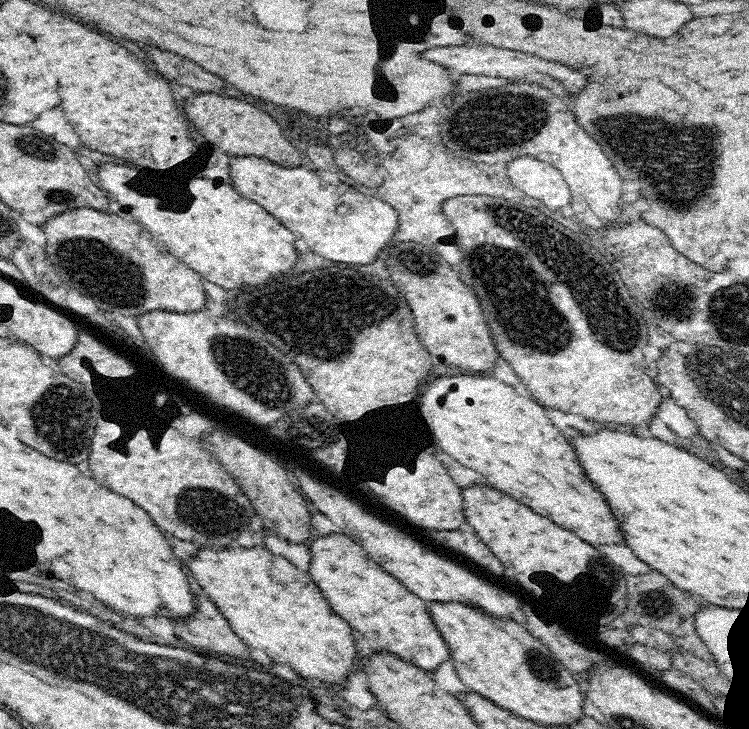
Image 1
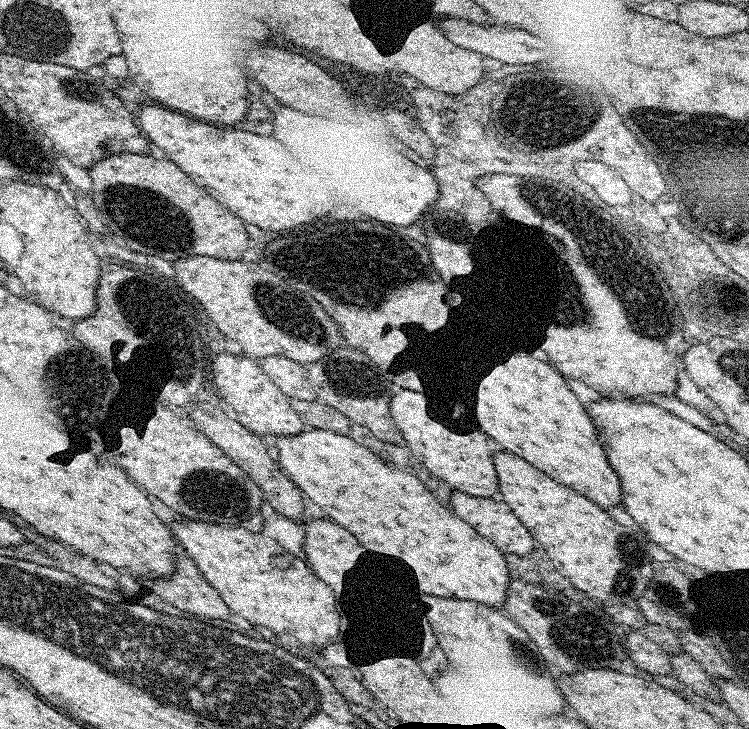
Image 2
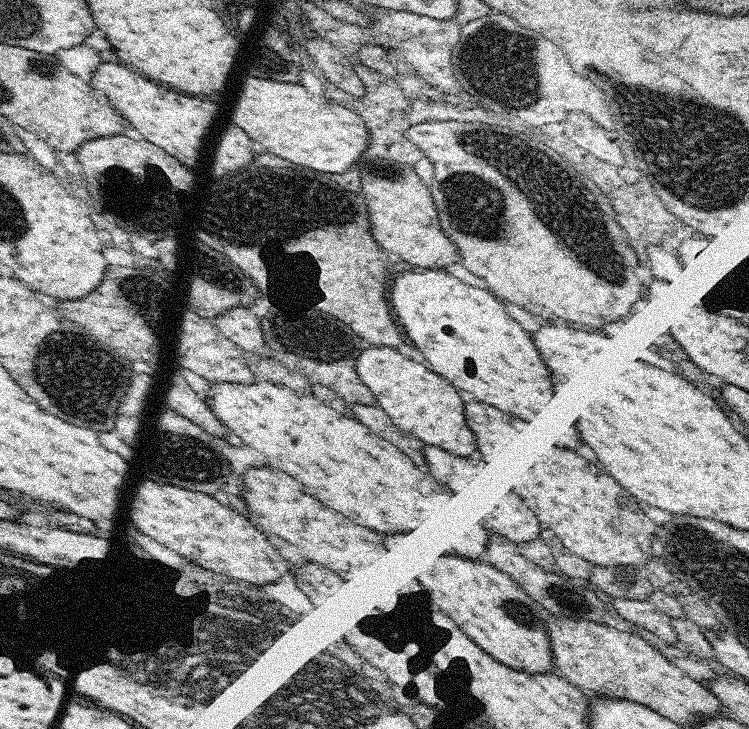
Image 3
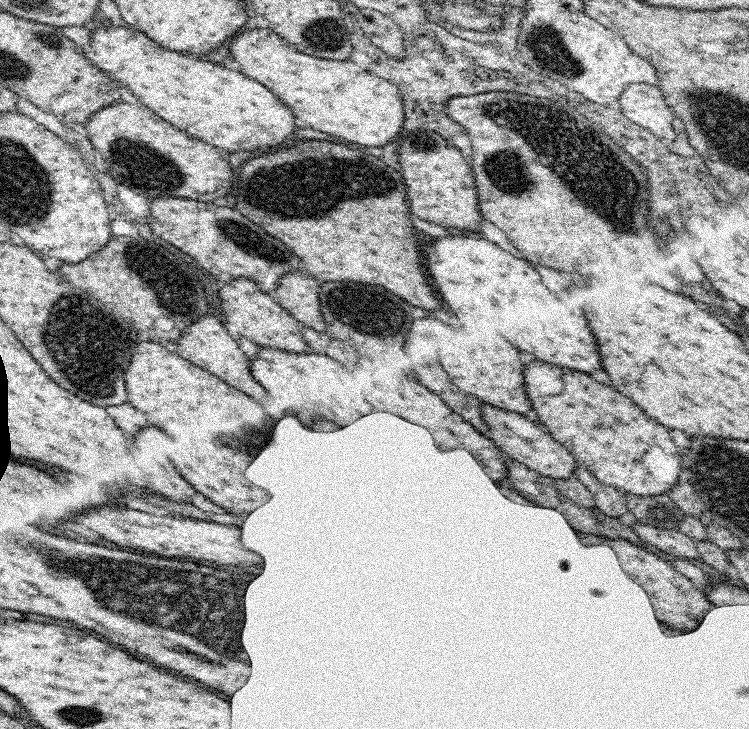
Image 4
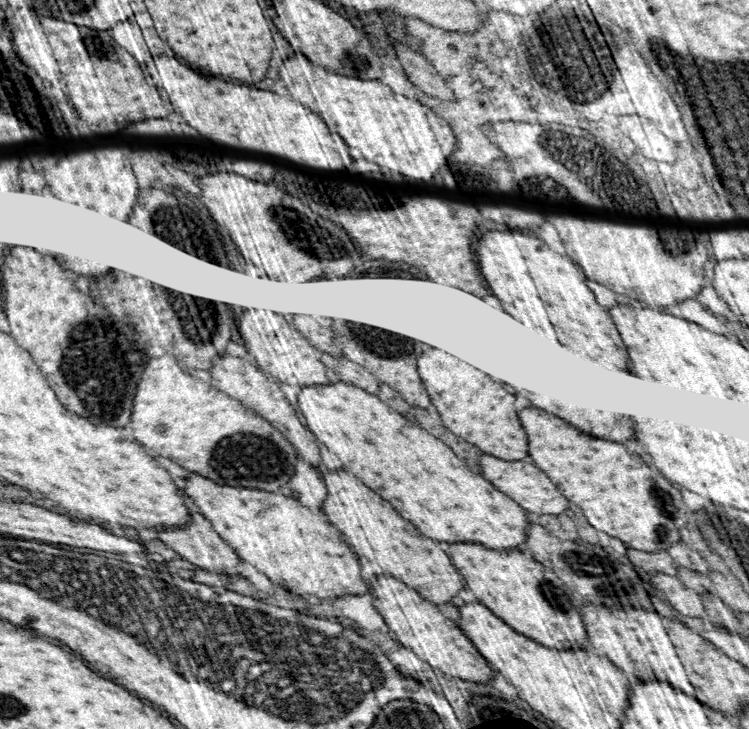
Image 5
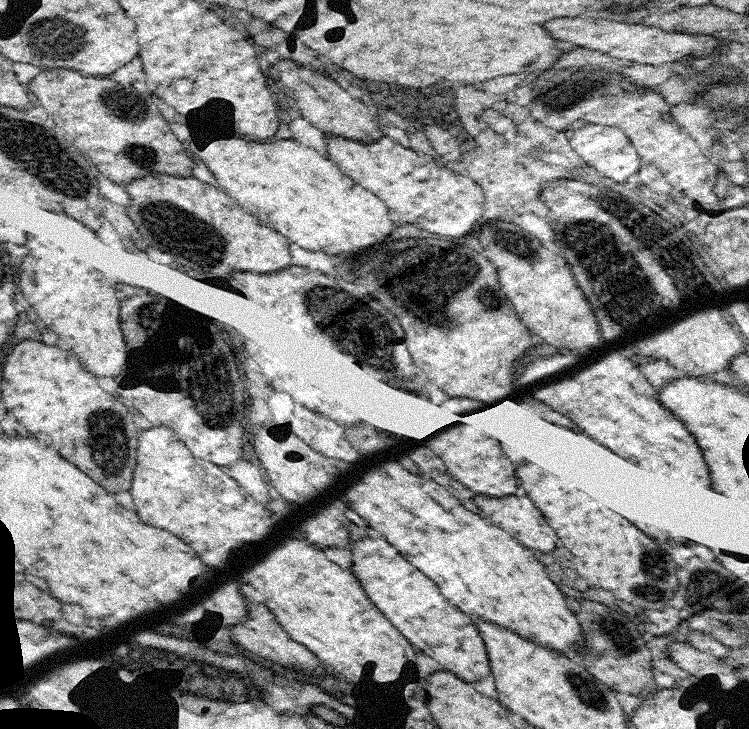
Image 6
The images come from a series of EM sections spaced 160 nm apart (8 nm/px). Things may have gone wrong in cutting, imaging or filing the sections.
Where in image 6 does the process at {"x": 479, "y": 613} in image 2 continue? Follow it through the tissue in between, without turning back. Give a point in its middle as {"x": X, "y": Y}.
{"x": 553, "y": 693}

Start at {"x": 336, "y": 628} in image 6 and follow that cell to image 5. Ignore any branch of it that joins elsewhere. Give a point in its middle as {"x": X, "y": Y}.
{"x": 294, "y": 548}

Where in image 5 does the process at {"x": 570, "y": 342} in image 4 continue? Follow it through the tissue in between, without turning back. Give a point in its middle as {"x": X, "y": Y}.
{"x": 546, "y": 295}

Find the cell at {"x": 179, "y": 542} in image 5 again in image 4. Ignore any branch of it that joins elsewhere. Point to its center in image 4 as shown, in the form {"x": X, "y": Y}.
{"x": 160, "y": 476}

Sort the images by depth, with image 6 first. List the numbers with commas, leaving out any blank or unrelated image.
6, 1, 2, 5, 3, 4

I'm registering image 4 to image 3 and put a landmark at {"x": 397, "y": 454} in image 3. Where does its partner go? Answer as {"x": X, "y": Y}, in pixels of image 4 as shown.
{"x": 469, "y": 423}

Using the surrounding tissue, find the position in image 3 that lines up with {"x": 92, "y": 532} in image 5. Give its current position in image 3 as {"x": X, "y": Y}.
{"x": 80, "y": 543}

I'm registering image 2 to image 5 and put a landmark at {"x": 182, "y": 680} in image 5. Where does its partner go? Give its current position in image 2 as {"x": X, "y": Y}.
{"x": 133, "y": 701}

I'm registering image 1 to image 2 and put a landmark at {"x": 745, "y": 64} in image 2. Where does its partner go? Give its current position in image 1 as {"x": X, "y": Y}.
{"x": 679, "y": 56}

